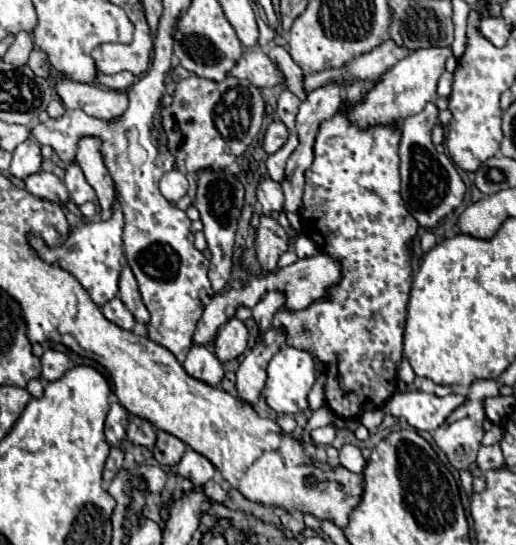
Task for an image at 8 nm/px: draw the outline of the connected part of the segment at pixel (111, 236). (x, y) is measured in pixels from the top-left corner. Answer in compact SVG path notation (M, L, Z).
M115 193L117 201L111 207L111 217L107 221L91 221L79 227L73 227L69 239L59 245L59 247L47 247L39 237L29 237L33 249L47 261L53 265L59 265L63 269L67 269L69 273L73 273L79 283L89 291L91 299L101 307L107 301L111 301L117 295L117 279L119 273L123 269L123 211L121 211L121 203L119 203L119 193Z

